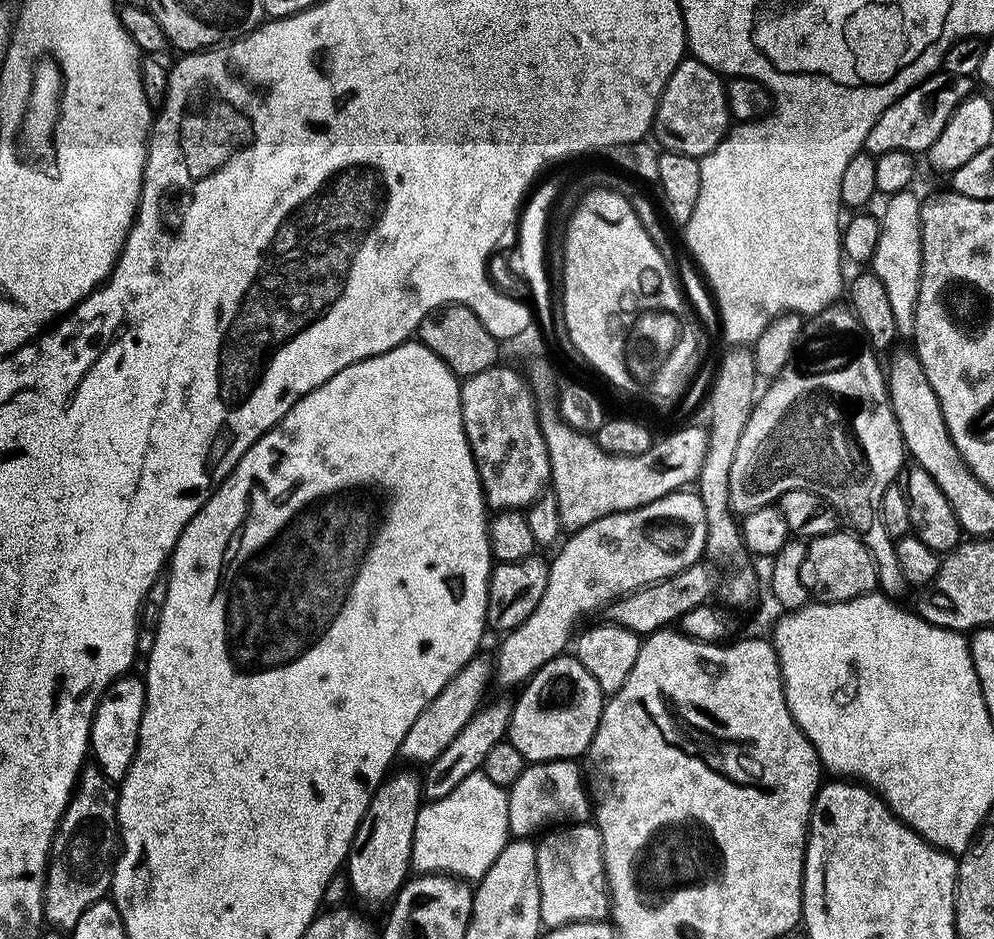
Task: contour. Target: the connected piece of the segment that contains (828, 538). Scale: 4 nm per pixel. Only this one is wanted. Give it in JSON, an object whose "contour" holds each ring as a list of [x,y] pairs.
{"contour":[[[837,530],[807,541],[801,580],[813,601],[821,604],[846,602],[877,591],[876,563],[859,536],[851,530]]]}

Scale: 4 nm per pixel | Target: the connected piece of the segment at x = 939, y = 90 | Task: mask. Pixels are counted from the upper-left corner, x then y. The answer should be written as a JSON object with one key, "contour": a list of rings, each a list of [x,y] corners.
{"contour":[[[937,70],[920,84],[915,84],[910,90],[906,90],[906,94],[902,94],[893,104],[886,106],[886,110],[882,110],[878,122],[874,122],[874,126],[870,126],[863,151],[875,158],[888,151],[927,153],[928,148],[934,146],[938,134],[942,134],[946,122],[950,122],[950,114],[954,114],[954,110],[958,110],[958,106],[964,99],[973,95],[973,77],[960,75],[962,74]]]}

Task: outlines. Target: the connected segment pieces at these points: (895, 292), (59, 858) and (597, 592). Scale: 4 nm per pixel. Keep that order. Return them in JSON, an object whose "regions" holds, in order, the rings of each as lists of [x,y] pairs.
{"regions":[[[[905,190],[889,195],[886,202],[888,205],[884,208],[884,216],[879,217],[878,246],[871,258],[870,270],[886,288],[896,324],[902,328],[910,328],[915,316],[917,284],[920,281],[921,272],[920,206],[922,200],[921,197],[916,197],[912,190]]],[[[88,766],[81,772],[76,791],[52,840],[52,853],[48,855],[48,870],[44,874],[45,905],[87,906],[109,895],[118,855],[117,795],[113,781],[104,777],[100,767]]],[[[674,491],[641,508],[598,518],[598,522],[577,528],[569,536],[572,537],[555,549],[556,557],[551,557],[542,602],[538,602],[527,624],[510,633],[511,639],[501,639],[504,641],[500,653],[494,659],[494,680],[504,688],[523,685],[542,665],[561,655],[567,644],[569,647],[577,631],[576,623],[583,616],[599,608],[607,609],[612,601],[629,592],[637,592],[647,584],[656,584],[686,570],[691,564],[701,563],[706,552],[706,506],[702,506],[699,491]]]]}

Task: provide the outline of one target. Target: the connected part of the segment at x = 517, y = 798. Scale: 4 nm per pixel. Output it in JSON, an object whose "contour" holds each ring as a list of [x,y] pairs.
{"contour":[[[548,760],[544,764],[529,763],[524,773],[514,781],[508,793],[508,830],[516,838],[532,838],[553,826],[583,824],[593,815],[594,804],[586,787],[582,768],[576,760]]]}

